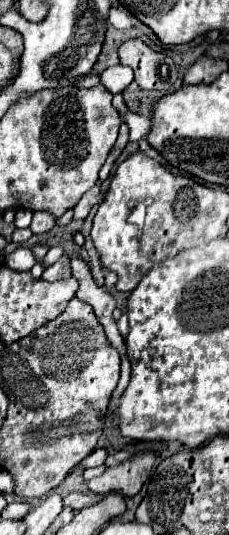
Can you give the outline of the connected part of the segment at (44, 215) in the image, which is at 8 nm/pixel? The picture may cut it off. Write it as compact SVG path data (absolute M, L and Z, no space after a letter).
M34 212L34 218L32 218L32 224L30 224L30 230L34 234L40 234L40 232L48 232L50 228L54 226L54 216L50 212Z

